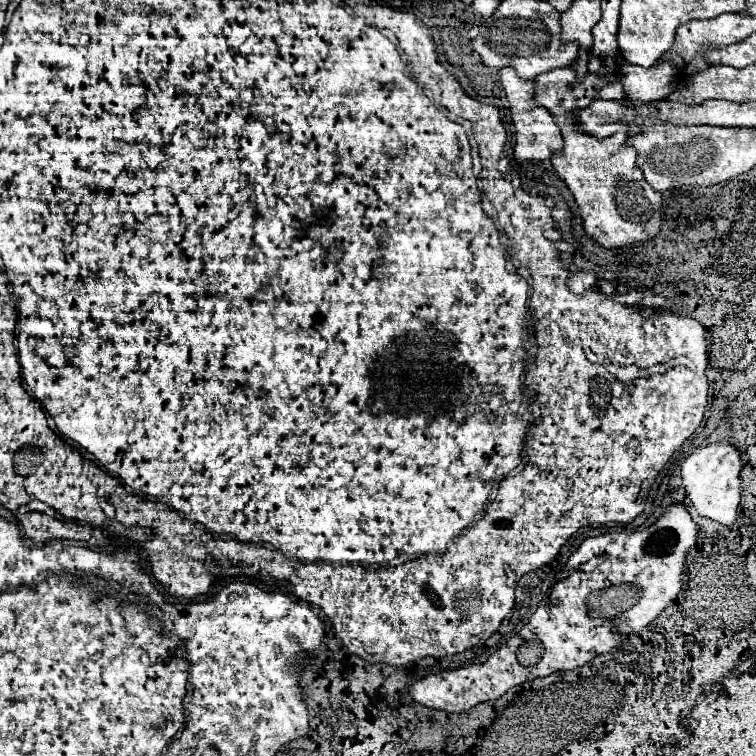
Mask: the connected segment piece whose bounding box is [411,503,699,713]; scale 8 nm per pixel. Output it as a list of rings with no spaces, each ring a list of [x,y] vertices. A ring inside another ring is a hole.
[[[673,503],[649,529],[637,533],[605,533],[599,537],[585,539],[579,549],[569,557],[565,571],[567,575],[557,581],[551,589],[549,597],[537,607],[529,623],[511,637],[505,645],[499,647],[485,663],[481,665],[467,665],[453,671],[441,671],[435,675],[427,675],[411,687],[411,695],[425,707],[443,709],[447,713],[461,713],[471,709],[477,703],[499,699],[511,687],[531,681],[535,677],[547,677],[553,671],[569,671],[575,667],[585,665],[595,655],[609,653],[613,647],[621,643],[621,637],[639,633],[645,629],[669,603],[673,603],[679,593],[683,591],[683,573],[685,573],[685,559],[689,551],[697,545],[699,525],[691,519],[687,507],[683,503]],[[605,553],[605,559],[593,571],[581,571],[581,565],[587,563],[591,557]]]

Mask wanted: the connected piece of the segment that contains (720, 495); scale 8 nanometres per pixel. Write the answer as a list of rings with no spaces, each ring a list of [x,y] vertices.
[[[711,443],[685,459],[681,467],[683,485],[699,515],[709,517],[721,525],[733,525],[737,521],[739,499],[733,499],[733,495],[739,495],[739,471],[739,451],[729,443]]]

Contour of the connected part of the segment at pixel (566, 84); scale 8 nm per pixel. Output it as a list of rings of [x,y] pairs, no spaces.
[[[553,69],[535,77],[537,103],[551,111],[551,115],[563,115],[571,109],[589,107],[597,99],[597,93],[609,83],[609,77],[587,73],[583,81],[577,81],[577,73],[567,69]]]

